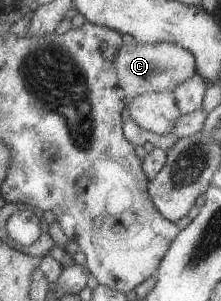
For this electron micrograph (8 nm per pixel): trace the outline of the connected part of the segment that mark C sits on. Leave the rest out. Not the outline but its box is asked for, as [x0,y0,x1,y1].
[114,42,196,99]

